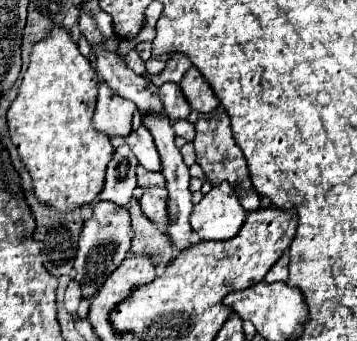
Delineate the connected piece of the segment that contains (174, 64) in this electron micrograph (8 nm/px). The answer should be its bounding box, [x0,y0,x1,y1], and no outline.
[144,54,192,86]

